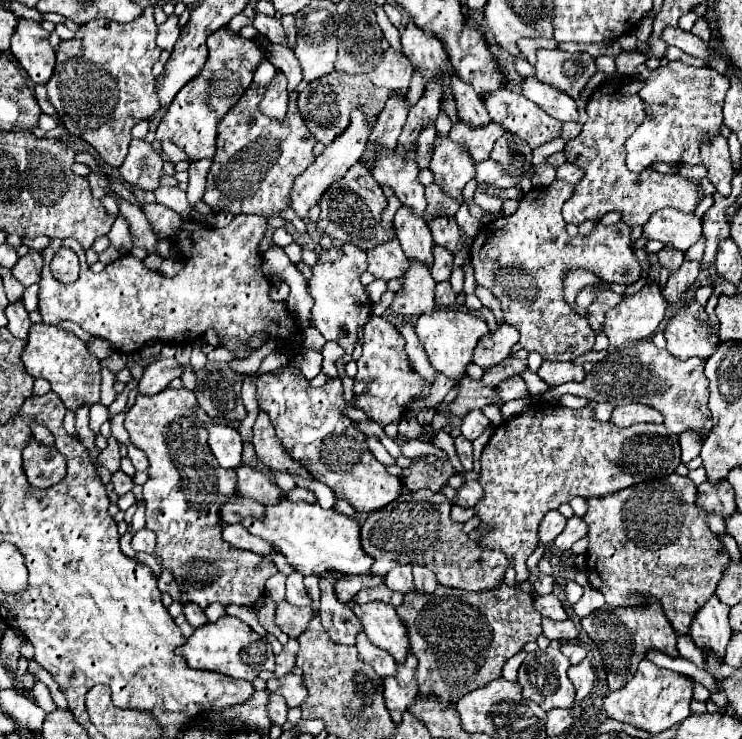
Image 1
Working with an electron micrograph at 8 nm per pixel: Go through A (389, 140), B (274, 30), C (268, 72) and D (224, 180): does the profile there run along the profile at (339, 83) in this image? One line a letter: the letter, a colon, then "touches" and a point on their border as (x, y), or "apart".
A: touches (385, 102)
B: apart
C: apart
D: touches (303, 120)

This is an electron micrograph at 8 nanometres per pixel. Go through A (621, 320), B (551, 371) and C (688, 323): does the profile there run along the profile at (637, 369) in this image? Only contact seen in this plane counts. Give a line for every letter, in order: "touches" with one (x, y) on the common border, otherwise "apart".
A: touches (628, 343)
B: touches (570, 381)
C: touches (681, 358)

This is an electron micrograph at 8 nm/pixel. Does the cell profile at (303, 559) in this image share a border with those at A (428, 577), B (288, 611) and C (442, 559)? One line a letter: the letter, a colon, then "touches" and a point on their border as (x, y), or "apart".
A: apart
B: apart
C: touches (364, 550)

